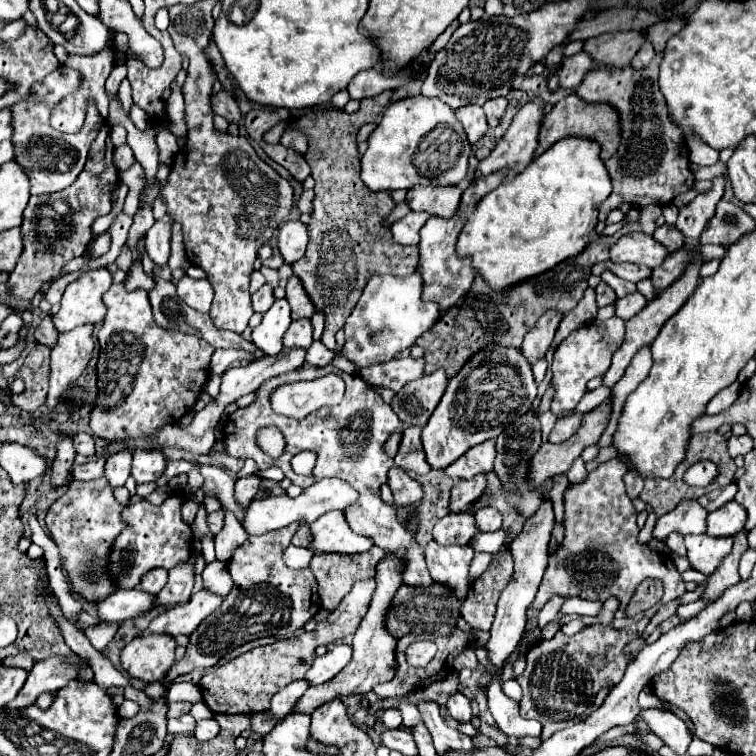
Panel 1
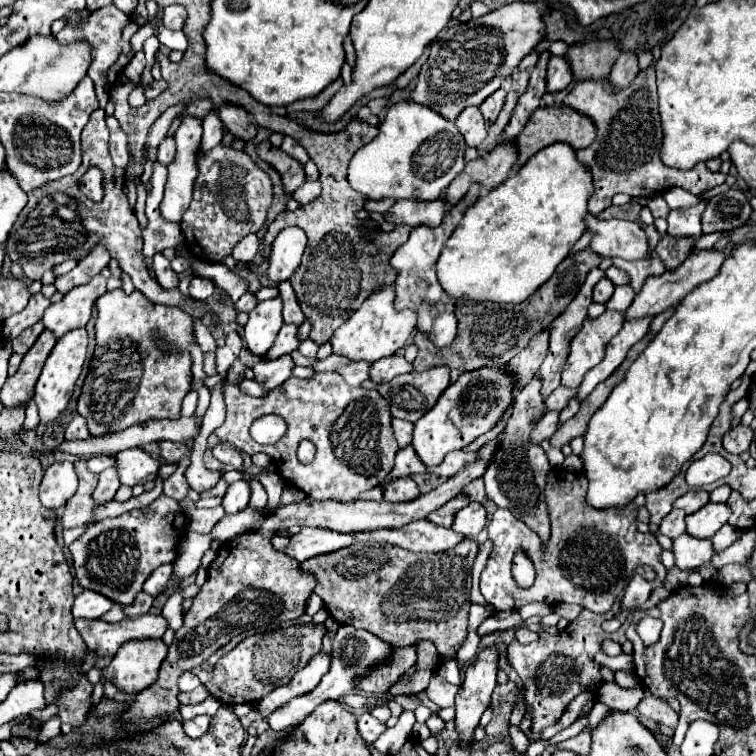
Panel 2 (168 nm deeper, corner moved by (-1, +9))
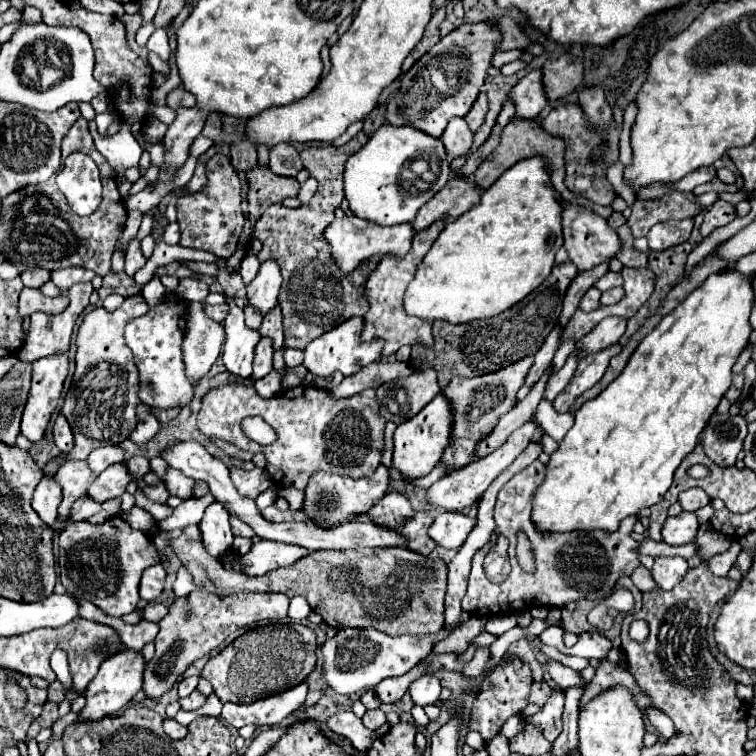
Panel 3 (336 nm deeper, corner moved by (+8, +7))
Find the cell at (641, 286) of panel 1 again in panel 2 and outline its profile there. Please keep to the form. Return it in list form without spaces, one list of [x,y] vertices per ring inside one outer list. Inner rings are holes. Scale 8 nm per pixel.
[[[728,244],[726,246],[726,252],[716,252],[716,250],[702,250],[702,252],[696,252],[690,254],[684,264],[680,264],[680,268],[674,268],[672,272],[664,272],[660,276],[650,276],[646,282],[644,282],[644,288],[638,292],[638,296],[634,298],[634,302],[630,304],[630,308],[624,312],[626,320],[632,320],[632,318],[642,318],[642,316],[650,316],[650,314],[660,314],[664,310],[668,310],[670,306],[676,306],[684,300],[684,296],[688,296],[694,288],[698,288],[700,284],[712,280],[716,276],[716,272],[720,270],[724,258],[730,254],[730,250],[734,248],[734,244]]]

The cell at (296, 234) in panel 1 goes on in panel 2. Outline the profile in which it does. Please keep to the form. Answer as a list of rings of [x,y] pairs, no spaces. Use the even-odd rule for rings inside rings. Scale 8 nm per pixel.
[[[296,226],[284,228],[272,242],[268,278],[274,282],[288,280],[292,276],[292,272],[296,270],[296,266],[300,266],[304,248],[306,248],[304,230],[296,228]]]

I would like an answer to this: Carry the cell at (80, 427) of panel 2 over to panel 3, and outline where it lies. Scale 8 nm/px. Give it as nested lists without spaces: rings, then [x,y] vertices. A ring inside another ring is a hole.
[[[59,414],[53,424],[53,440],[61,452],[69,452],[73,448],[73,432],[63,414]]]

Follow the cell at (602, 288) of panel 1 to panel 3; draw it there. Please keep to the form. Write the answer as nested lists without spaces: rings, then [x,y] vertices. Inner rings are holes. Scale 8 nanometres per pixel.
[[[589,288],[587,294],[581,298],[581,304],[579,308],[585,310],[585,312],[591,312],[591,310],[597,310],[601,304],[599,304],[599,298],[601,298],[601,292],[597,288]]]

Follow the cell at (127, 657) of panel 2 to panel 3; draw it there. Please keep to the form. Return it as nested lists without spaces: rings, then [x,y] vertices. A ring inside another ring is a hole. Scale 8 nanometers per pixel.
[[[127,648],[115,656],[109,656],[101,664],[97,676],[89,682],[89,686],[85,690],[85,700],[87,700],[85,708],[79,712],[79,718],[75,722],[95,722],[95,720],[103,720],[103,718],[113,716],[119,710],[123,710],[143,686],[143,670],[145,670],[145,660],[135,650]]]

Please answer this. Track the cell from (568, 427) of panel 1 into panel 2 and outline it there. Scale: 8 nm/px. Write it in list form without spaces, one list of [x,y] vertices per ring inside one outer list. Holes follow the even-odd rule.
[[[546,412],[544,418],[536,424],[536,428],[534,428],[534,432],[532,432],[532,440],[536,440],[536,444],[542,442],[542,440],[548,440],[548,438],[556,432],[558,420],[560,420],[558,416],[560,416],[558,412]]]

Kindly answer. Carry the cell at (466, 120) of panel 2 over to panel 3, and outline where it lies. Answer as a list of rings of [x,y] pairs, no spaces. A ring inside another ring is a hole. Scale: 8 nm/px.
[[[453,118],[447,124],[447,130],[443,132],[441,140],[445,144],[447,154],[451,158],[457,158],[457,156],[465,156],[469,152],[471,142],[473,142],[473,132],[469,130],[469,126],[463,118]]]

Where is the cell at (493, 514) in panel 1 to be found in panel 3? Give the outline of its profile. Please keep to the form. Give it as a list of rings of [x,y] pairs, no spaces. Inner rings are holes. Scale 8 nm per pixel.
[[[441,512],[435,516],[431,528],[429,528],[429,538],[447,550],[451,548],[461,548],[461,544],[467,540],[467,534],[475,526],[475,520],[471,520],[465,514],[459,512]]]

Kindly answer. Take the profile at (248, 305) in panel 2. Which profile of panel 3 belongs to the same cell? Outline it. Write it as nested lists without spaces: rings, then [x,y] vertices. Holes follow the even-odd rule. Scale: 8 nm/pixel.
[[[203,304],[203,310],[209,318],[215,318],[215,322],[223,322],[227,312],[229,312],[229,306],[227,304],[221,304],[221,306],[209,306],[209,304]]]

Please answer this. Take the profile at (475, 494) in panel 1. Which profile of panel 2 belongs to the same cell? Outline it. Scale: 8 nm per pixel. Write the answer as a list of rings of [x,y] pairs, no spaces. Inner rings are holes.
[[[468,494],[456,496],[456,498],[448,500],[444,506],[440,506],[436,512],[432,512],[432,514],[428,516],[428,520],[434,522],[434,524],[440,524],[440,526],[444,526],[444,528],[450,528],[450,526],[452,526],[452,520],[454,520],[454,516],[456,516],[456,512],[458,512],[460,508],[468,506],[468,504],[470,504],[470,496],[468,496]]]

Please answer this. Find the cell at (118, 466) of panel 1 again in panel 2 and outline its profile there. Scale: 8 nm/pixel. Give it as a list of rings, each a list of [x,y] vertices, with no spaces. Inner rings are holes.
[[[108,468],[108,470],[104,470],[100,474],[100,482],[98,482],[96,490],[94,490],[94,500],[98,504],[106,504],[106,502],[110,502],[114,498],[118,488],[120,488],[120,480],[116,476],[116,468]]]

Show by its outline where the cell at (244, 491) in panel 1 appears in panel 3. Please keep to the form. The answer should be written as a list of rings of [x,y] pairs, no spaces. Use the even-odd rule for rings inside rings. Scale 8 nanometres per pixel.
[[[213,502],[205,510],[203,520],[199,522],[199,530],[201,530],[203,546],[207,546],[209,554],[215,560],[223,558],[223,554],[227,550],[231,550],[233,534],[231,534],[231,526],[229,526],[229,514],[219,502]]]

